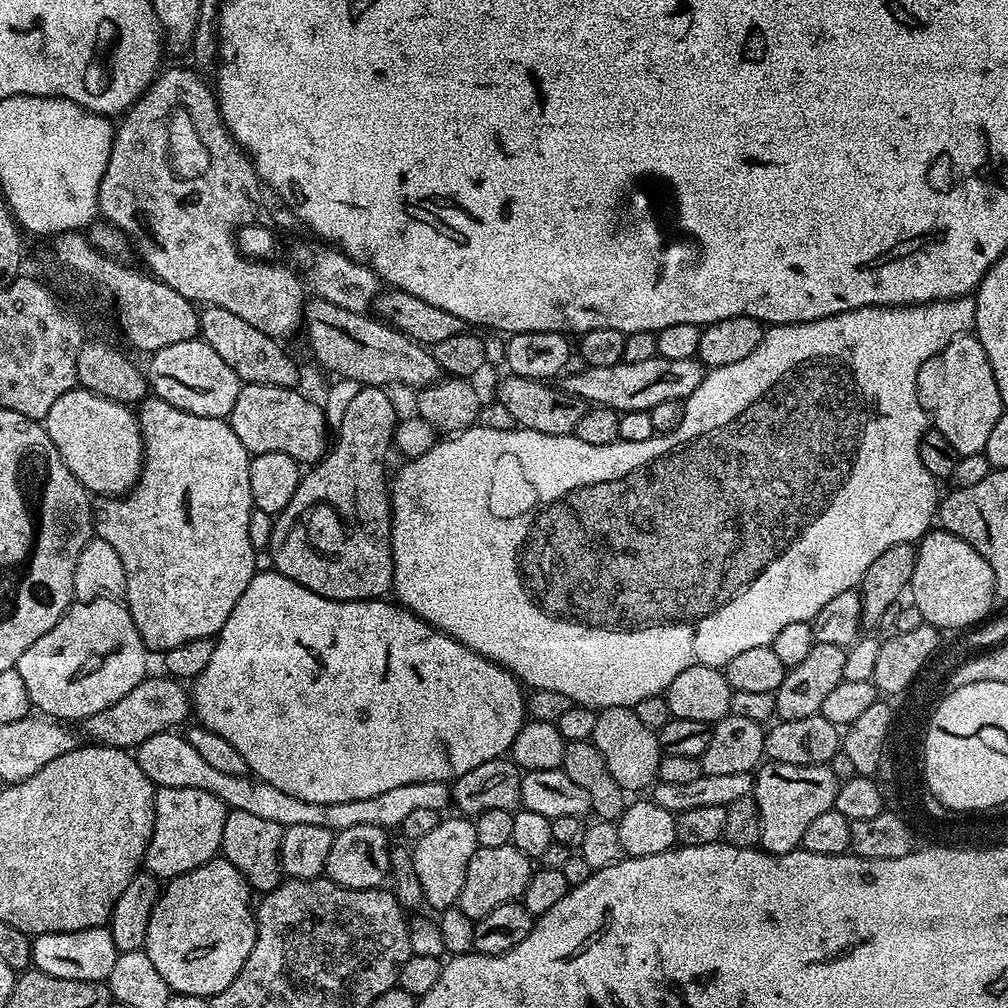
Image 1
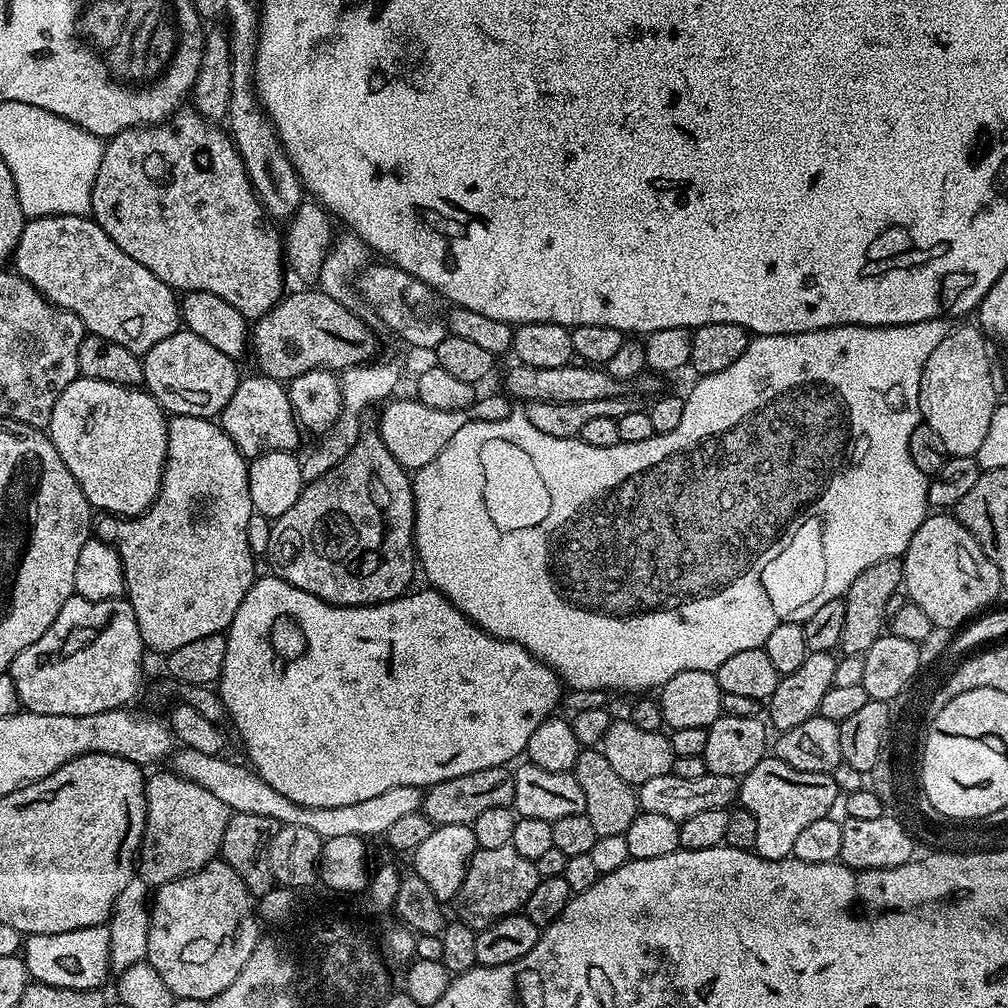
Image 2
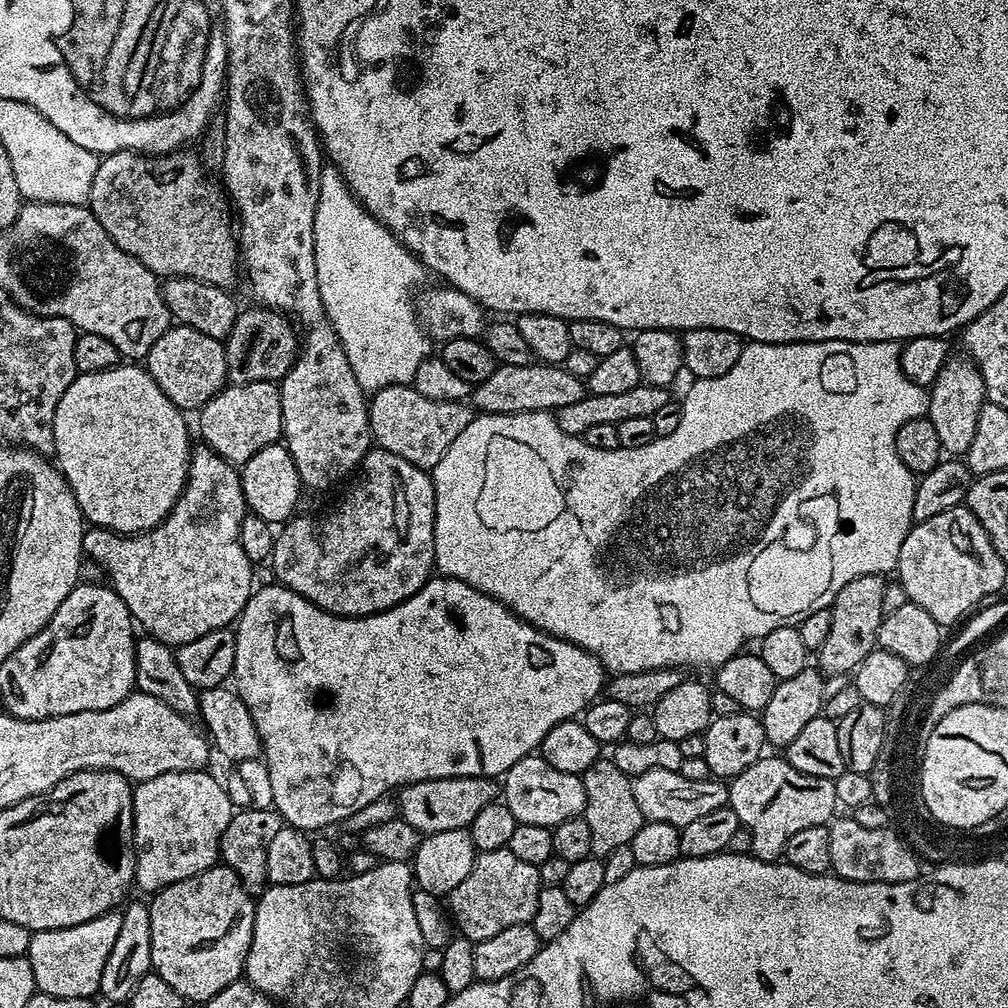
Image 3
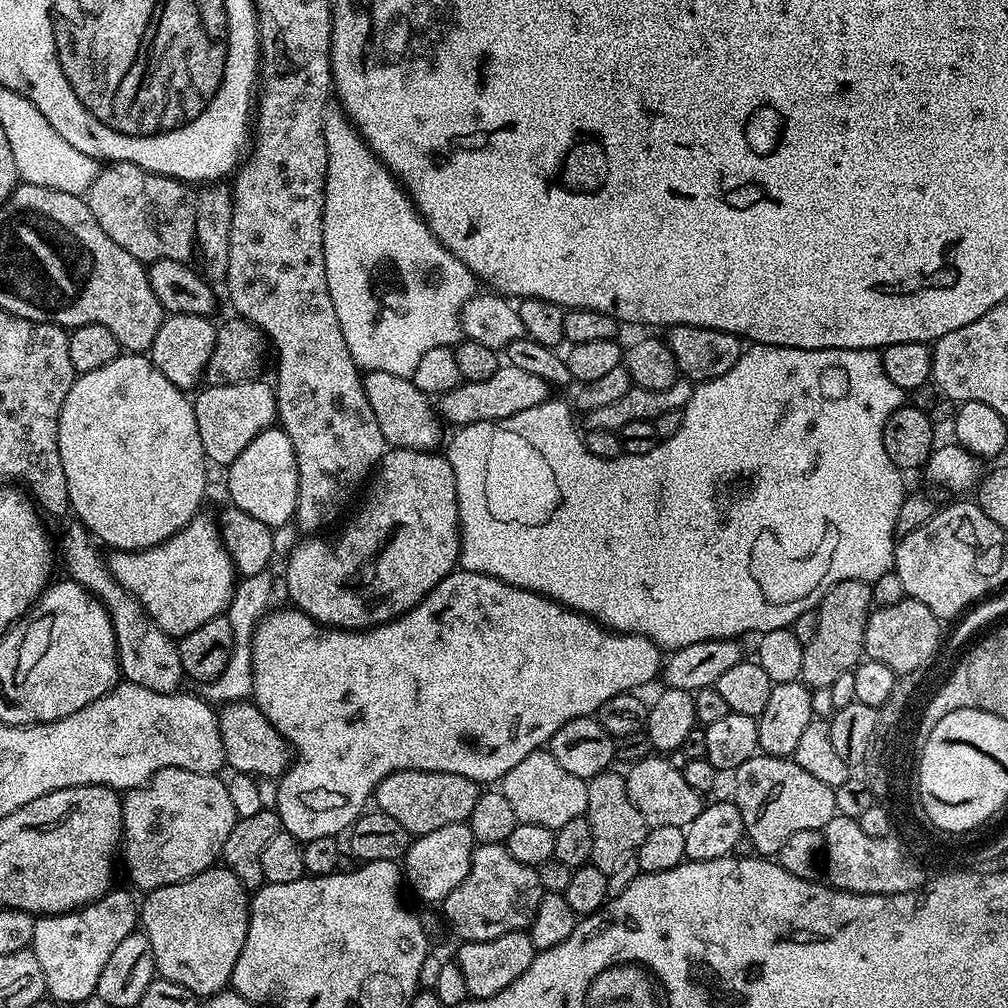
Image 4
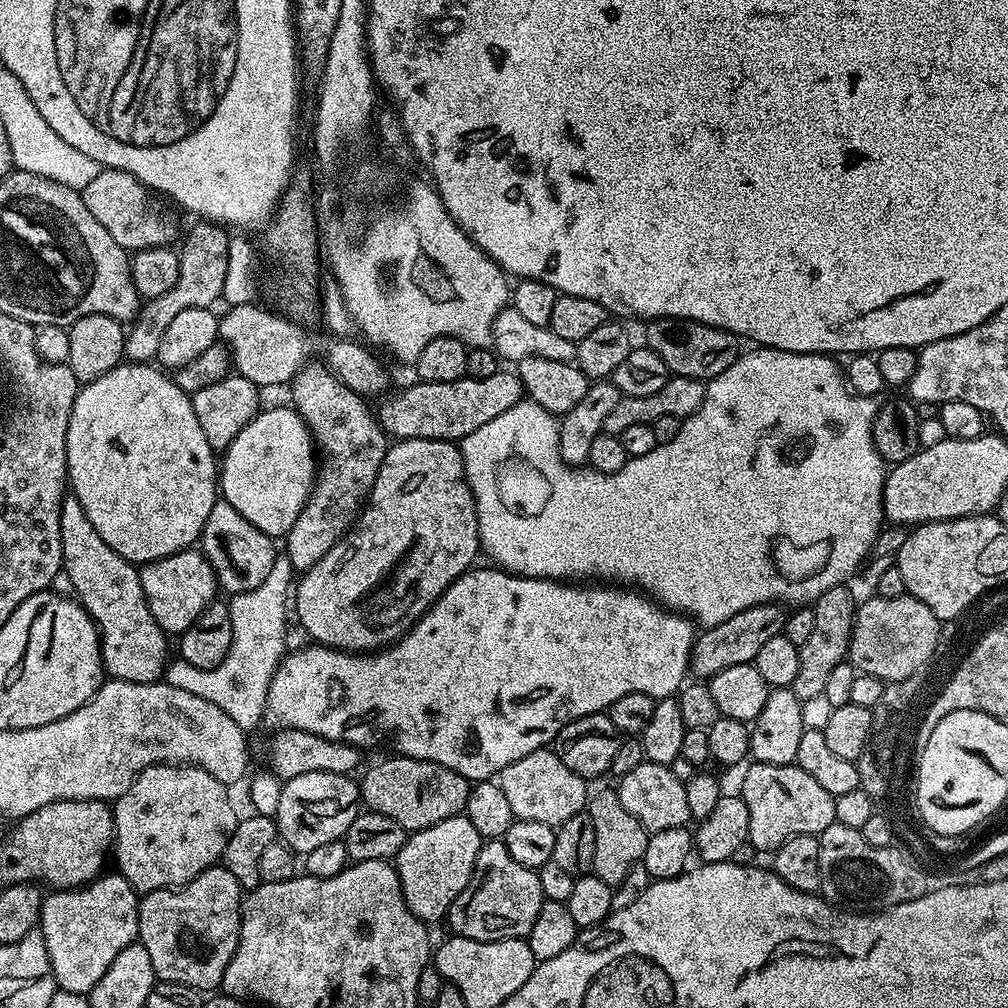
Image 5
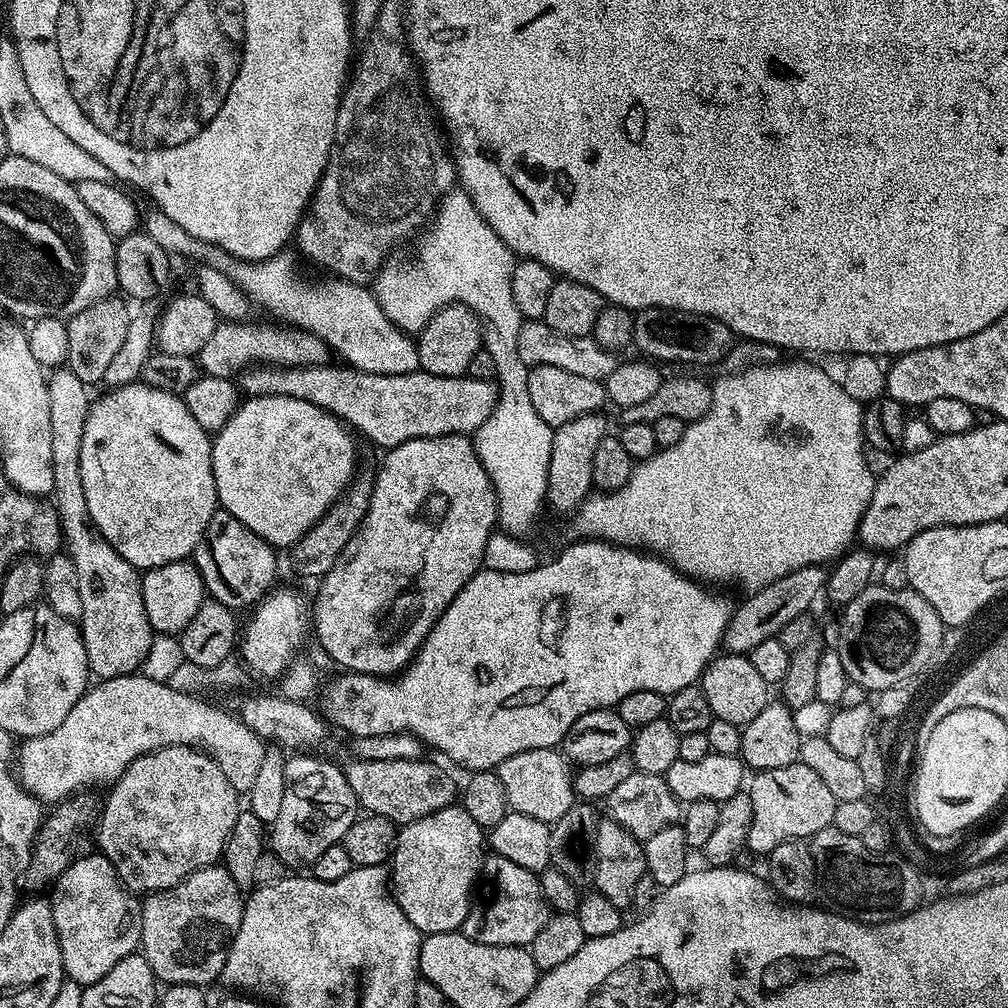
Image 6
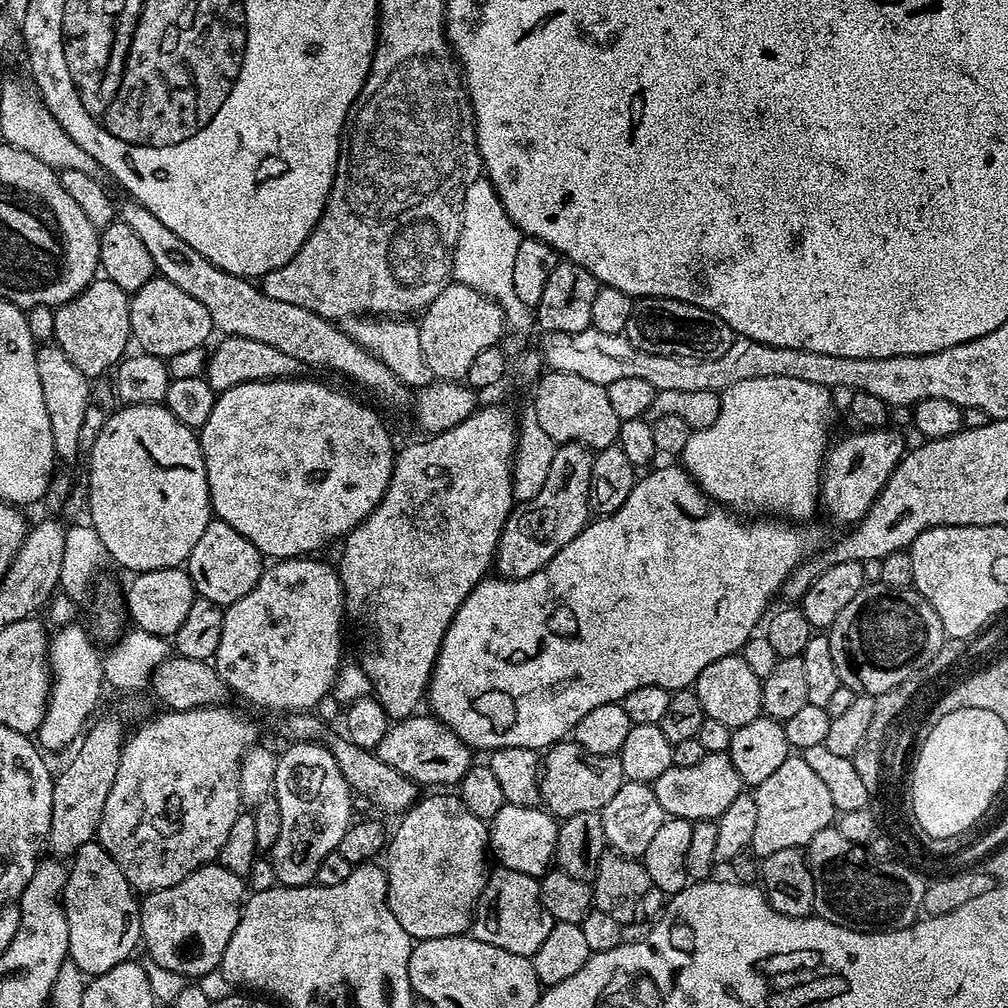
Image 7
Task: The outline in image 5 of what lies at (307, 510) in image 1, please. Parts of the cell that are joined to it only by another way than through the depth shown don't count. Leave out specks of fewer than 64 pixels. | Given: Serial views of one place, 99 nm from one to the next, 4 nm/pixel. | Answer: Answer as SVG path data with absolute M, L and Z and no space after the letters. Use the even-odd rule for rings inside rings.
M414 437L413 440L396 440L385 454L385 460L378 470L376 481L368 495L367 501L359 513L355 525L330 549L316 565L299 577L294 588L294 606L296 602L296 616L302 627L308 631L309 641L326 648L336 648L339 652L355 652L357 654L375 654L389 644L401 640L417 620L427 612L444 591L452 585L461 574L469 571L477 563L476 555L481 555L480 535L478 534L478 514L474 506L472 491L464 473L464 463L459 447L450 440L427 440Z

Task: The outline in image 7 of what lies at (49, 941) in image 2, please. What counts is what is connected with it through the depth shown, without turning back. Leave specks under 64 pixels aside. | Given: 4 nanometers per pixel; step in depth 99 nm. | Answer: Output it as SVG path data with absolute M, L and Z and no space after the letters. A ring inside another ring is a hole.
M99 842L82 846L71 857L62 899L70 930L68 959L86 977L106 974L106 970L114 970L114 966L133 955L132 951L141 943L140 905L126 882L126 874L118 870L118 862L106 854Z

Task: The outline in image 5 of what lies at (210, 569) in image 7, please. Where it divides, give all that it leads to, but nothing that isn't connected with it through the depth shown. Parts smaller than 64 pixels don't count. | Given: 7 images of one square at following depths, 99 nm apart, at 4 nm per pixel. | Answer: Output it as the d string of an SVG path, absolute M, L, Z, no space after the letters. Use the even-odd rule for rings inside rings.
M222 498L217 499L214 510L210 510L206 517L206 526L198 544L210 562L217 585L231 595L242 594L243 591L254 590L261 585L273 568L278 553L277 541L273 537L262 534L258 526L246 522L246 518L242 518L242 514L238 514L238 510L234 510L234 506Z

